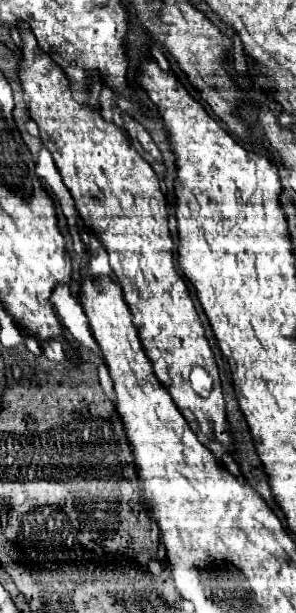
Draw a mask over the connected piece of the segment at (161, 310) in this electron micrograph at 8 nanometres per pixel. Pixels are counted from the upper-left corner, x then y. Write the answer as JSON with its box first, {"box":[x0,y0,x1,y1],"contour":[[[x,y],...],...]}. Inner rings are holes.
{"box":[19,24,231,462],"contour":[[[27,24],[19,26],[19,34],[23,40],[19,78],[29,98],[29,114],[39,126],[39,138],[51,152],[79,216],[97,232],[109,254],[111,268],[123,288],[125,302],[131,308],[143,350],[153,364],[157,380],[167,388],[199,440],[223,462],[223,454],[231,452],[231,438],[225,424],[217,364],[187,286],[173,266],[167,202],[159,188],[159,178],[139,156],[125,130],[105,122],[99,108],[73,100],[65,72],[39,50]],[[195,366],[205,368],[213,378],[213,392],[207,398],[195,394],[189,384],[189,374]]]}

